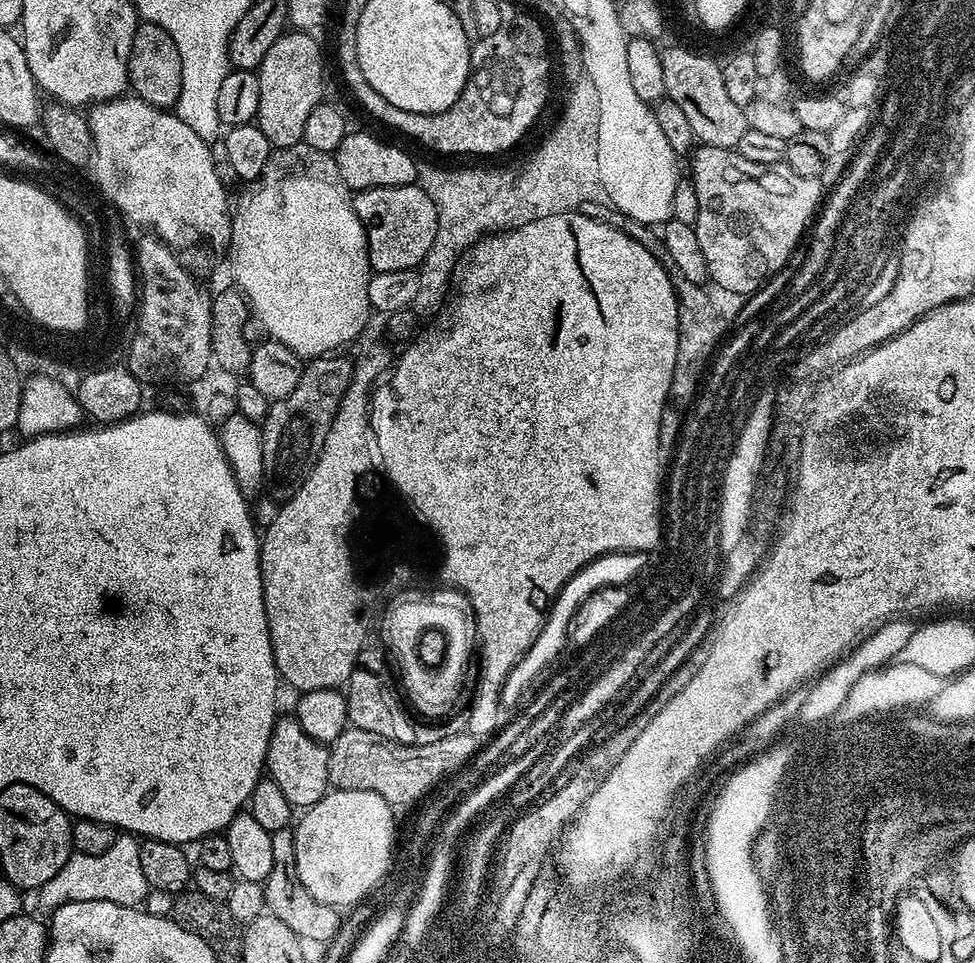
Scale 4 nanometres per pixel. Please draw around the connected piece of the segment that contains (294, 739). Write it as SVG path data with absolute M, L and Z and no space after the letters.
M281 715L277 719L268 747L266 772L271 780L282 786L282 794L286 794L293 809L307 810L328 795L328 753L329 749L310 738L291 715Z

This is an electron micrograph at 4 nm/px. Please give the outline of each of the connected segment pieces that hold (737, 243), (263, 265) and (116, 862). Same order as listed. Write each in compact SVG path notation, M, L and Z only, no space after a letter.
M700 144L691 153L691 160L690 179L698 194L698 218L694 227L698 234L698 246L702 246L702 255L706 257L711 283L728 292L737 292L740 296L758 291L775 272L787 266L804 231L805 236L809 231L822 204L821 181L815 176L798 174L784 162L765 166L742 158L733 149L709 144Z
M305 144L300 148L300 152L283 152L280 148L280 156L272 160L272 164L266 162L262 166L262 174L257 180L251 181L248 188L240 196L240 205L235 205L232 212L232 238L230 241L230 253L232 252L232 276L235 287L243 292L244 297L248 299L248 306L255 323L259 324L261 329L271 339L282 342L290 350L294 350L296 355L301 358L315 358L317 356L327 356L335 353L343 344L348 344L351 340L356 340L360 336L360 331L368 324L368 314L373 311L370 297L367 293L367 287L370 286L370 280L373 276L372 263L368 257L368 243L362 222L358 218L356 211L352 209L350 199L350 190L347 186L340 187L339 180L326 176L325 179L316 176L316 172L322 174L330 173L331 161L334 159L331 153L322 150L313 150L308 152L311 146Z
M120 834L106 854L90 855L75 851L66 865L37 889L39 904L45 910L76 901L113 901L128 907L141 905L150 889L142 871L140 845L137 837Z

